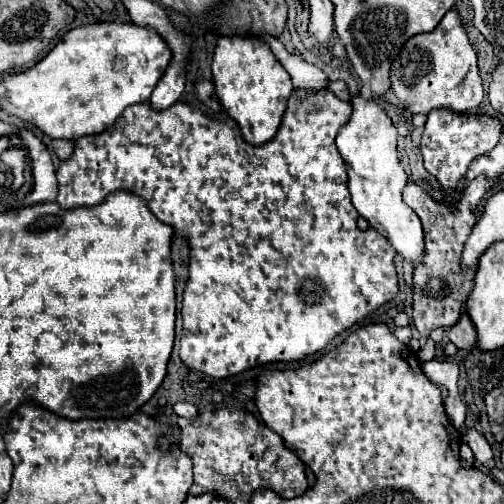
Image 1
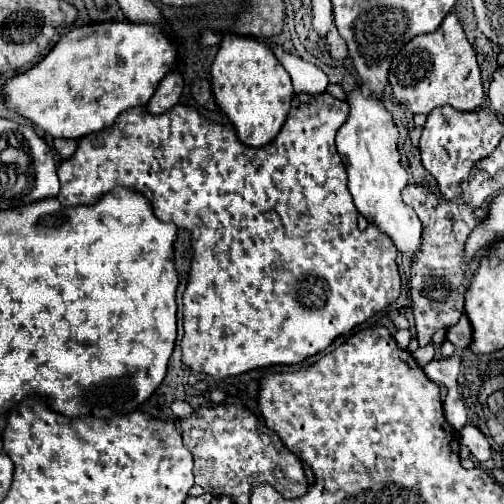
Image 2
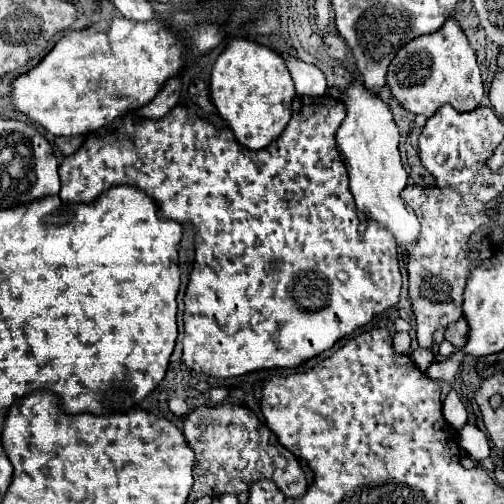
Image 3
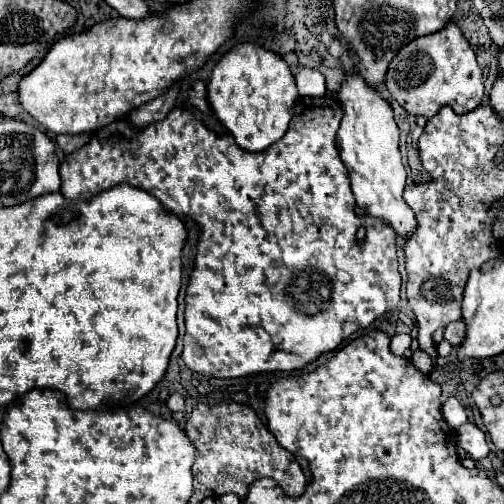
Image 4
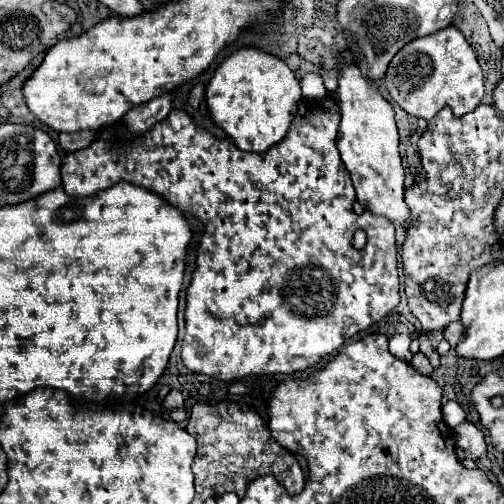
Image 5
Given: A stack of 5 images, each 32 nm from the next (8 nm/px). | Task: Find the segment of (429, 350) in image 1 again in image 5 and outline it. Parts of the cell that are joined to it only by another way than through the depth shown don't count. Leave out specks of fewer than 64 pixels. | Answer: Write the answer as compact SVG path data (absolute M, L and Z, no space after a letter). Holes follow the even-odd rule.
M421 352L415 354L411 360L412 366L416 368L420 374L430 377L434 371L434 368L430 364L428 358Z

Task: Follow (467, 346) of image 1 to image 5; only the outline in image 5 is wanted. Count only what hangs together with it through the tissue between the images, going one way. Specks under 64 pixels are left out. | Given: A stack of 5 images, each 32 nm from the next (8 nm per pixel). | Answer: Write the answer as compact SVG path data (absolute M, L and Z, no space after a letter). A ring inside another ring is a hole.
M452 322L444 330L444 338L450 342L450 346L456 346L462 336L464 336L464 326L460 322Z

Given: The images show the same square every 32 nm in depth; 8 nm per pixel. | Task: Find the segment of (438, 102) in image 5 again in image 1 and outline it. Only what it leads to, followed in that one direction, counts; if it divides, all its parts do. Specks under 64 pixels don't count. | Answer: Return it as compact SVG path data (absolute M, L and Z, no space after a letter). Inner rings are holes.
M450 8L432 32L416 34L404 44L400 60L392 62L390 80L396 98L412 114L428 114L434 108L476 112L484 98L484 88L478 74L476 52L468 42L456 8Z

